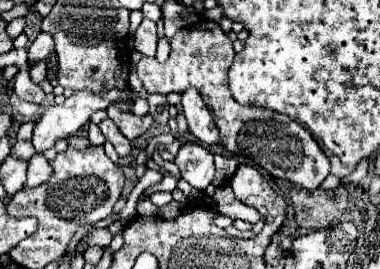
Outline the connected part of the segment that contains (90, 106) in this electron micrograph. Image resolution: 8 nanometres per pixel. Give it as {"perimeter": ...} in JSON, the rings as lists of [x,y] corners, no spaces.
{"perimeter":[[[128,91],[126,93],[106,93],[106,97],[98,97],[96,93],[74,93],[72,97],[68,97],[62,105],[54,105],[54,107],[46,107],[40,115],[40,119],[36,121],[36,127],[34,127],[34,133],[32,133],[32,145],[34,145],[34,151],[36,153],[44,153],[46,149],[52,149],[54,143],[58,139],[64,139],[64,137],[70,137],[72,133],[76,133],[84,123],[88,123],[90,115],[98,109],[106,109],[108,105],[116,103],[116,101],[128,101],[130,105],[130,97],[128,97]]]}

